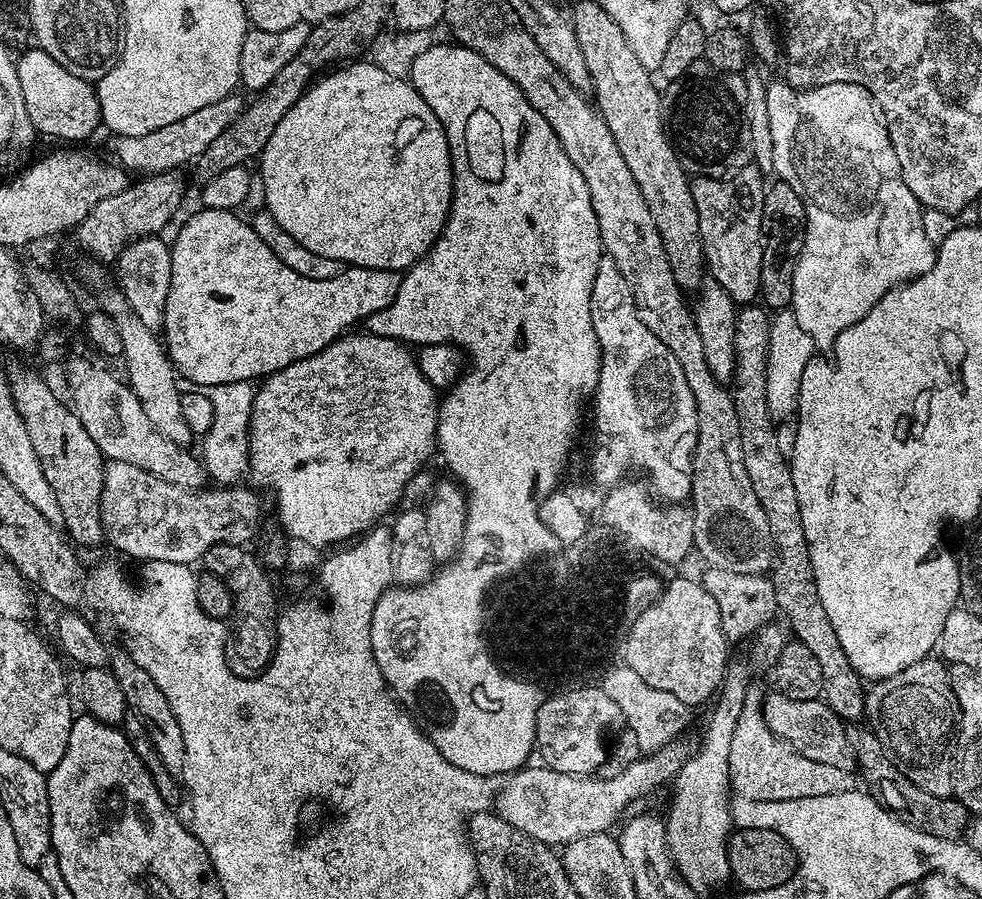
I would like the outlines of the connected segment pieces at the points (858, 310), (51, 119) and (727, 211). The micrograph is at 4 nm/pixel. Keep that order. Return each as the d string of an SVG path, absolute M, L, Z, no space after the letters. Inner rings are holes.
M772 82L767 85L767 91L767 113L770 116L770 131L774 142L773 166L775 175L783 183L789 184L794 190L794 194L802 197L802 206L806 210L804 245L800 251L798 262L794 266L790 310L794 314L794 318L798 318L798 326L802 326L802 330L806 330L806 334L810 334L813 345L817 349L824 348L824 350L828 350L836 343L838 334L842 334L842 330L854 326L854 322L861 320L889 290L907 284L909 280L915 280L917 276L926 275L934 266L937 249L934 247L934 240L932 244L932 240L928 237L928 232L924 228L876 228L876 192L880 196L888 196L889 202L896 204L899 202L900 196L911 197L912 191L910 186L906 186L906 182L900 173L900 163L894 154L894 146L888 137L888 127L884 125L878 108L866 89L850 82L830 82L826 86L801 90L793 88L787 82L781 82L781 84L773 84Z
M32 46L29 52L24 52L16 60L18 82L22 86L22 98L26 102L26 110L30 114L30 122L36 127L41 137L53 136L56 140L84 140L97 127L101 127L100 99L96 97L96 89L89 81L70 74L50 54L46 54L39 46Z
M756 170L735 178L692 176L694 206L698 210L700 237L704 243L704 263L711 279L730 294L737 305L748 306L760 296L762 274L762 176ZM749 175L749 176L748 176ZM760 184L760 185L759 185ZM756 187L758 187L756 189Z

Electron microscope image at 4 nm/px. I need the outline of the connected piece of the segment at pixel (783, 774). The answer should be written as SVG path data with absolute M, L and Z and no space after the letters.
M756 686L749 687L742 714L736 719L734 736L730 738L728 778L735 795L758 798L760 802L782 802L786 798L818 798L822 794L853 791L858 784L857 777L840 767L839 763L823 765L810 761L774 735L762 715L762 692Z

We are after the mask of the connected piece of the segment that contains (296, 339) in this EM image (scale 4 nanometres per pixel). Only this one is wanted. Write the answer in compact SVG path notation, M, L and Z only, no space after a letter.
M201 207L200 212L196 212L180 228L180 233L176 236L176 241L171 241L170 251L172 254L172 277L170 278L170 292L166 298L164 306L164 327L162 329L162 343L172 360L172 367L176 369L181 377L189 380L189 385L203 386L205 389L213 388L219 384L229 384L230 382L259 381L265 376L272 376L278 370L298 362L302 358L310 358L314 354L321 352L326 346L330 346L339 340L341 336L349 331L351 324L367 321L375 311L384 311L390 302L394 302L396 291L400 285L401 273L390 270L378 270L377 268L354 268L345 267L334 278L302 278L295 270L290 270L290 266L282 266L282 261L274 255L274 250L254 234L251 223L244 220L235 211L214 210L213 208Z

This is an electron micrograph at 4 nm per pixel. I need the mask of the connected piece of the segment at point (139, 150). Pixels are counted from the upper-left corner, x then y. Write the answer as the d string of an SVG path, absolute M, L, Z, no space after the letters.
M240 94L227 96L225 100L210 102L210 106L202 106L202 110L194 110L194 114L186 114L186 118L178 118L178 122L170 122L170 126L162 126L162 130L150 130L150 134L141 136L116 136L113 139L112 152L117 156L119 167L129 173L139 174L147 178L160 172L172 169L183 169L183 164L191 165L211 146L216 138L243 110L246 100Z

